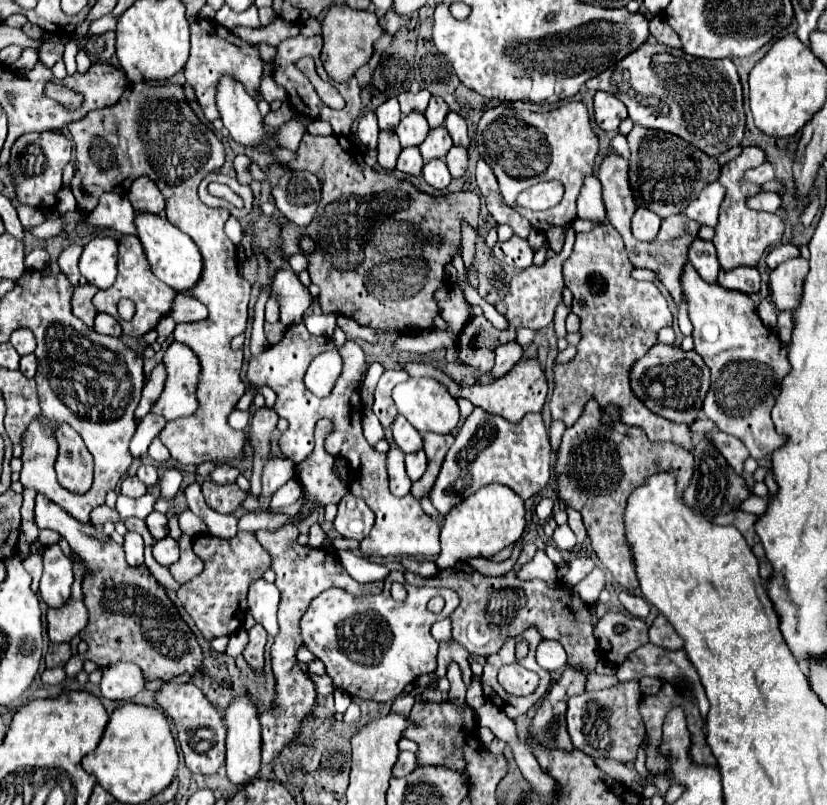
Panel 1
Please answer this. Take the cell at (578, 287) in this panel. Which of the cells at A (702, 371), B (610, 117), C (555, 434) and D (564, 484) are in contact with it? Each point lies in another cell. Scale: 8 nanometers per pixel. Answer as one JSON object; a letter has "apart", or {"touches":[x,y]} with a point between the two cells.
{"A":{"touches":[643,401]},"B":"apart","C":{"touches":[560,421]},"D":{"touches":[655,442]}}

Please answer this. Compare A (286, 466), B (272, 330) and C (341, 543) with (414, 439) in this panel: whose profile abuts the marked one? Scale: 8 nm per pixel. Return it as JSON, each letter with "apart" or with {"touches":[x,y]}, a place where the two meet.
{"A":"apart","B":"apart","C":"apart"}

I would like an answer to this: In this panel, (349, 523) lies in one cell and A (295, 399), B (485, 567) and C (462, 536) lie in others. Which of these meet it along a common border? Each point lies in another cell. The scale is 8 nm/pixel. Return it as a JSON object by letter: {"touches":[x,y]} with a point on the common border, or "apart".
{"A":{"touches":[368,507]},"B":"apart","C":"apart"}

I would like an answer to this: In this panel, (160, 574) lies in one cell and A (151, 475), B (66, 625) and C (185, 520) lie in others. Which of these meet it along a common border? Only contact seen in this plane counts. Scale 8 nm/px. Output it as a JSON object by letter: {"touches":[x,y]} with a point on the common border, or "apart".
{"A":"apart","B":"apart","C":"apart"}

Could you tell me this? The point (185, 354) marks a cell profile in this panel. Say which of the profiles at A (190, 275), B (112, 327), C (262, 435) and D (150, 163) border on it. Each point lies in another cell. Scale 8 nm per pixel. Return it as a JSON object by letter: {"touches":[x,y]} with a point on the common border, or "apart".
{"A":"apart","B":"apart","C":"apart","D":{"touches":[197,380]}}

